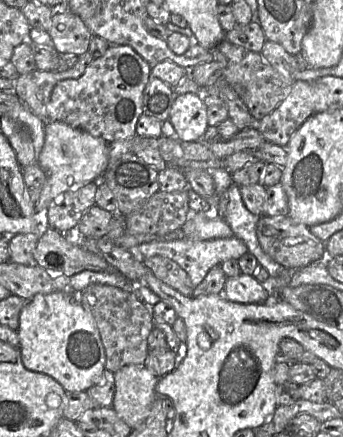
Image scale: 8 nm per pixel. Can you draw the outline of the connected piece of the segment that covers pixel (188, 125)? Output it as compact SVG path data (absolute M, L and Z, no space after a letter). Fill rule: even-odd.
M201 93L178 95L170 111L169 121L172 123L176 137L184 142L202 139L209 127L207 107Z

